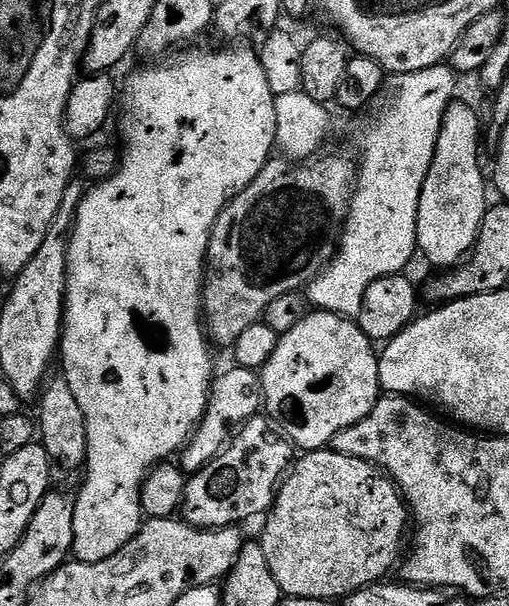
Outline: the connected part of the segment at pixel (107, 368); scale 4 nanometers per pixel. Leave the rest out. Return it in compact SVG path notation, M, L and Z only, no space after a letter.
M184 49L184 50L181 50L181 51L180 51L180 52L179 52L179 53L176 53L176 54L180 54L180 53L181 53L181 55L176 55L176 54L173 54L173 55L172 55L172 56L171 56L171 57L168 57L168 58L165 58L165 59L164 59L164 60L163 60L163 62L161 62L161 63L160 63L160 64L162 64L162 65L161 65L161 67L154 67L154 66L158 66L158 65L148 65L148 68L146 68L146 69L145 69L145 71L136 71L136 72L134 72L134 73L133 73L133 75L132 75L132 76L130 76L130 77L129 77L129 79L128 79L128 84L126 84L126 85L125 85L125 87L124 87L124 84L123 84L123 87L122 87L122 107L123 107L123 103L124 103L124 120L122 120L122 121L121 121L121 123L120 123L120 135L121 135L121 137L122 137L122 138L124 138L124 151L123 151L123 147L122 147L122 154L121 154L121 155L120 155L120 156L119 156L119 159L118 159L118 166L117 166L117 169L116 169L116 171L115 171L115 172L114 172L114 174L112 174L112 175L111 175L111 177L109 177L109 178L108 178L108 179L102 179L102 180L99 180L99 182L97 182L97 183L96 183L96 184L95 184L95 185L92 185L92 186L89 186L89 187L88 187L88 188L87 188L87 190L85 190L85 193L84 193L84 200L83 200L83 201L81 201L81 203L80 203L80 208L79 208L79 209L78 209L78 213L77 213L77 214L76 214L76 226L75 226L75 227L73 227L73 228L72 228L72 237L71 237L71 239L69 239L69 240L68 240L68 284L67 284L67 285L66 285L66 289L65 289L65 290L64 290L64 322L63 322L63 324L62 324L62 334L61 334L61 337L60 337L60 346L59 346L59 348L58 348L58 359L59 359L59 362L61 362L61 361L62 361L62 362L64 362L64 371L62 371L62 378L63 378L63 379L64 379L64 380L65 380L65 381L66 381L66 382L68 382L68 384L69 384L69 385L70 385L70 390L71 390L71 391L72 391L72 392L73 392L73 393L74 393L74 398L76 398L76 400L77 400L77 401L78 401L78 409L82 409L82 417L83 417L83 418L84 418L84 424L85 424L85 425L86 425L86 437L87 437L87 438L88 438L88 457L87 457L87 460L86 460L86 470L85 470L85 471L84 471L84 472L83 472L83 475L84 475L84 474L85 474L85 475L84 475L84 484L82 484L82 485L81 485L81 487L80 487L80 496L78 496L78 497L77 497L77 496L75 496L75 499L74 499L74 521L73 521L73 522L72 522L72 524L73 524L73 525L74 525L74 541L73 541L73 542L72 542L72 555L73 555L73 556L75 556L75 558L76 558L76 559L77 559L77 560L79 560L79 562L81 562L81 563L97 563L97 562L98 562L98 561L106 561L106 557L114 557L114 553L118 553L118 549L122 549L122 545L126 545L126 544L127 544L127 543L129 543L129 541L131 541L131 540L132 540L132 539L133 539L133 537L135 537L135 536L136 536L136 535L137 535L137 534L138 534L138 533L139 533L139 532L140 532L140 529L141 529L141 526L142 526L142 512L141 512L141 508L140 508L140 489L141 489L141 487L142 487L142 485L143 485L143 483L144 483L144 480L145 480L145 478L146 478L146 476L147 476L147 475L148 475L148 473L149 473L149 472L150 472L150 471L152 471L152 469L153 469L153 468L156 468L156 467L159 467L159 465L160 465L160 464L162 464L162 463L164 463L164 462L165 462L165 461L168 461L168 460L171 460L171 459L172 459L172 458L173 458L173 456L175 456L175 455L176 455L176 454L177 454L177 452L179 452L179 451L180 451L180 450L181 450L181 448L183 448L183 446L184 446L184 444L185 444L185 443L187 443L187 442L188 442L188 440L189 440L189 439L191 439L191 437L192 437L192 432L193 432L193 431L195 431L195 430L196 430L196 428L197 428L197 427L199 427L199 426L200 426L200 419L201 419L201 417L202 417L202 416L204 416L204 410L205 410L205 409L206 409L206 405L207 405L207 404L208 404L208 393L209 393L209 391L211 391L211 389L212 389L212 380L213 380L213 378L214 378L214 370L213 370L213 371L212 371L212 355L211 355L211 353L210 353L210 352L208 352L208 347L209 347L209 348L210 348L210 343L209 343L209 340L208 340L208 339L207 339L207 338L206 338L206 331L205 331L205 328L204 328L204 327L203 327L203 326L202 326L202 284L203 284L203 281L204 281L204 269L205 269L205 266L206 266L206 260L207 260L207 257L208 257L208 242L209 242L209 241L210 241L210 237L211 237L211 236L212 236L212 230L213 230L213 229L214 229L214 225L215 225L215 224L216 224L216 222L217 222L217 221L218 221L218 217L219 217L219 216L220 216L220 214L221 214L221 213L222 213L222 209L226 209L226 205L227 205L227 204L228 204L228 202L230 202L230 200L231 200L231 199L233 199L233 198L234 198L234 197L238 197L238 193L242 193L242 189L246 189L246 185L250 185L250 181L254 181L254 177L258 177L258 173L260 173L260 172L261 172L261 171L262 171L262 169L263 169L263 168L264 168L264 166L266 166L266 164L267 164L267 163L268 163L268 162L270 162L270 160L271 160L271 159L272 159L272 158L273 158L273 155L274 155L274 148L275 148L275 147L276 147L276 114L275 114L275 113L274 113L274 105L275 105L275 104L276 104L276 97L277 97L277 95L276 95L276 94L274 94L274 93L273 93L273 92L272 92L272 90L271 90L271 89L270 89L270 81L266 81L266 72L265 72L265 71L264 71L264 70L262 70L262 65L261 65L261 64L260 64L260 56L259 56L259 54L257 54L257 52L256 52L256 51L255 51L255 50L252 50L252 51L186 51L186 50L190 50L190 49Z

